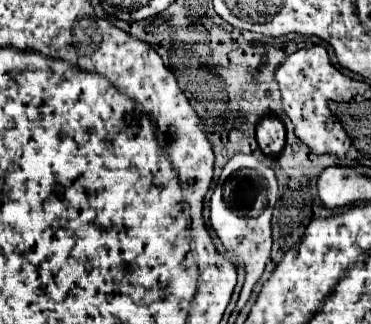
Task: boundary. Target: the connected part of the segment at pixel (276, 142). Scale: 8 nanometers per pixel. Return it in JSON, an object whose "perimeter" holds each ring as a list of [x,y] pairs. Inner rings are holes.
{"perimeter":[[[266,115],[256,129],[256,141],[266,157],[276,157],[286,145],[286,131],[280,119]]]}

